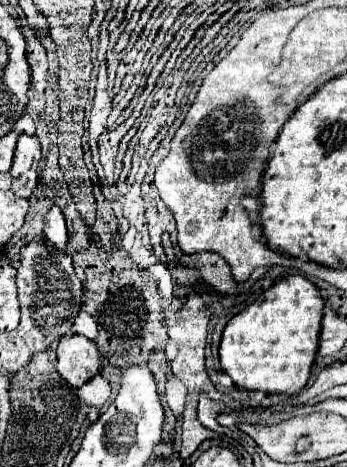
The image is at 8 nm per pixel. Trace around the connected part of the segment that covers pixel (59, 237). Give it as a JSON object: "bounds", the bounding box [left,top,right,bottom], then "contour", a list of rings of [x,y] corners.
{"bounds":[44,206,68,250],"contour":[[[52,206],[50,212],[44,218],[44,236],[46,240],[56,248],[56,250],[64,250],[66,242],[68,242],[68,232],[66,232],[66,224],[64,224],[64,216],[62,210],[58,206]]]}

